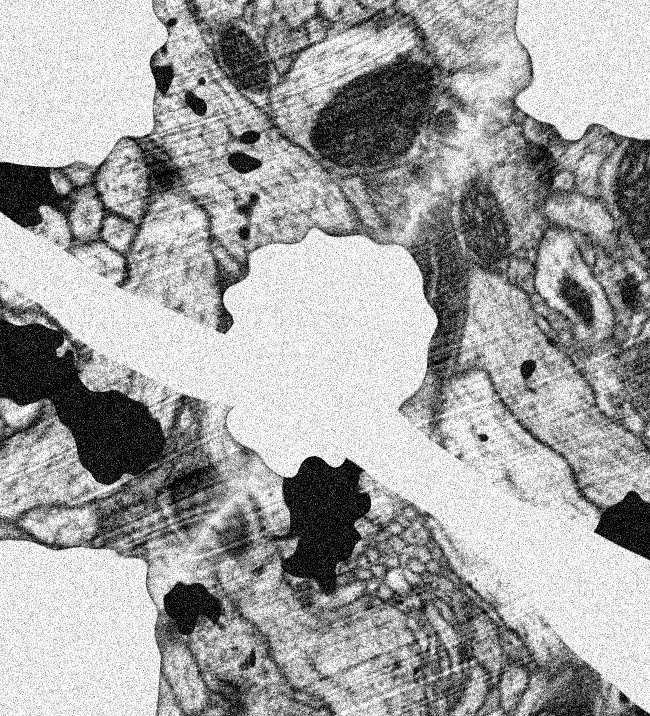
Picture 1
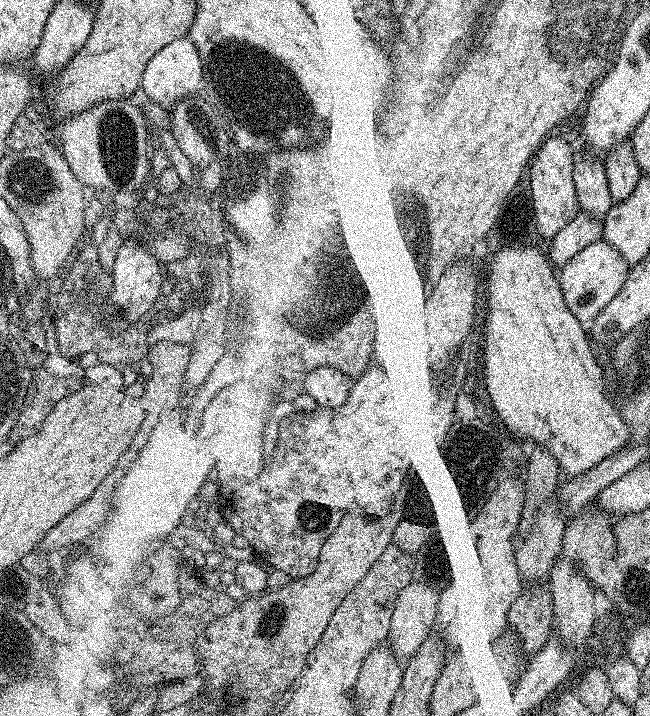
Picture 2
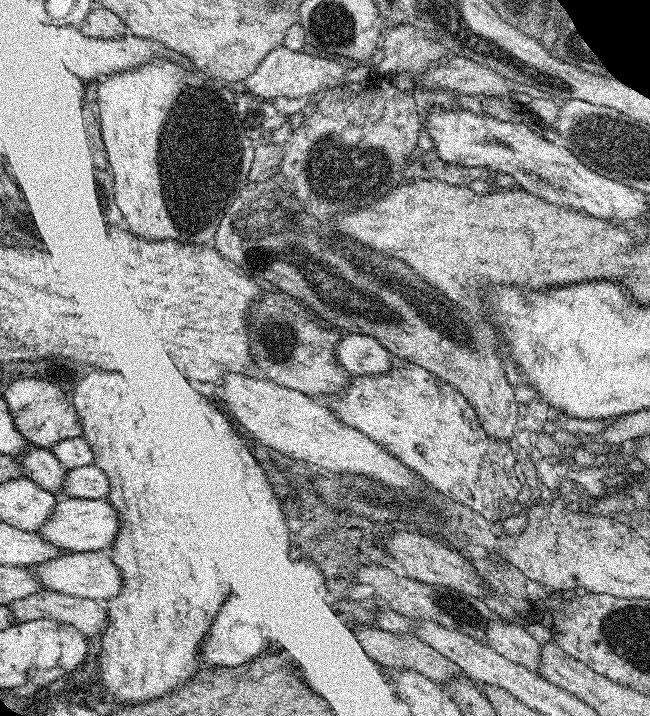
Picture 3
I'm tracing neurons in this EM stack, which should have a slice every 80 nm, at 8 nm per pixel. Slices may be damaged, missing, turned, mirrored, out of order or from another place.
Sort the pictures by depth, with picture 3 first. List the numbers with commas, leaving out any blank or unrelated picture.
3, 1, 2

